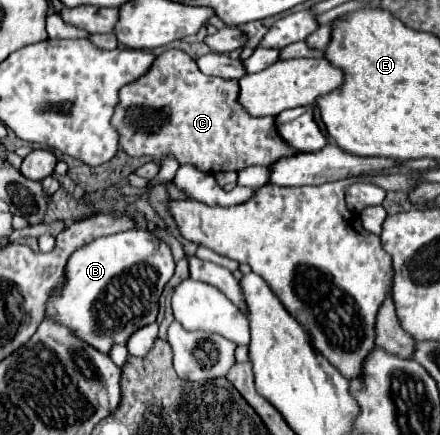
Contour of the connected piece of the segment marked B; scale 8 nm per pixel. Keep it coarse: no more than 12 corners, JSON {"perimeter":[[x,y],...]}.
{"perimeter":[[148,230],[76,250],[46,318],[102,354],[156,320],[174,258]]}

